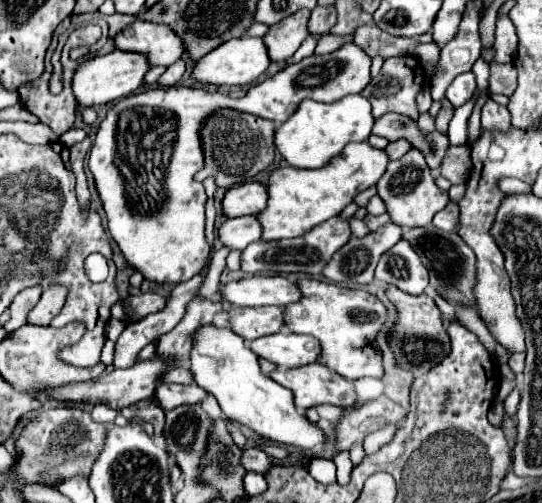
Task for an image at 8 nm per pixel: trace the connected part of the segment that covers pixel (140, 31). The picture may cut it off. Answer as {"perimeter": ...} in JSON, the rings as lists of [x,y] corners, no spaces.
{"perimeter":[[[139,19],[133,21],[133,25],[127,25],[121,33],[117,33],[115,47],[121,51],[145,53],[151,67],[167,67],[185,53],[183,41],[177,33],[173,33],[165,25],[155,25]]]}

